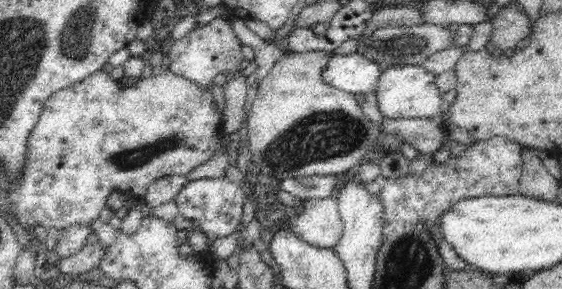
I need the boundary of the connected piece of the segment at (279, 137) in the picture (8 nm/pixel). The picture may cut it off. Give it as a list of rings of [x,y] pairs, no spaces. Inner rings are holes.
[[[333,52],[285,54],[274,68],[258,83],[257,95],[248,114],[248,142],[252,162],[272,178],[300,178],[303,176],[328,176],[345,172],[361,164],[362,156],[373,150],[380,129],[362,112],[354,94],[328,86],[323,81],[323,70]]]

